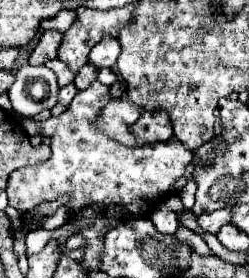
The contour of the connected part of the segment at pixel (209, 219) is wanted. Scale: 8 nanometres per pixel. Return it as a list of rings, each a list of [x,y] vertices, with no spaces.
[[[226,207],[226,209],[218,209],[218,211],[214,211],[214,213],[202,215],[202,217],[198,219],[198,225],[200,225],[200,229],[202,229],[204,233],[216,235],[222,225],[230,223],[230,217],[232,217],[232,215],[230,215],[230,209]]]

